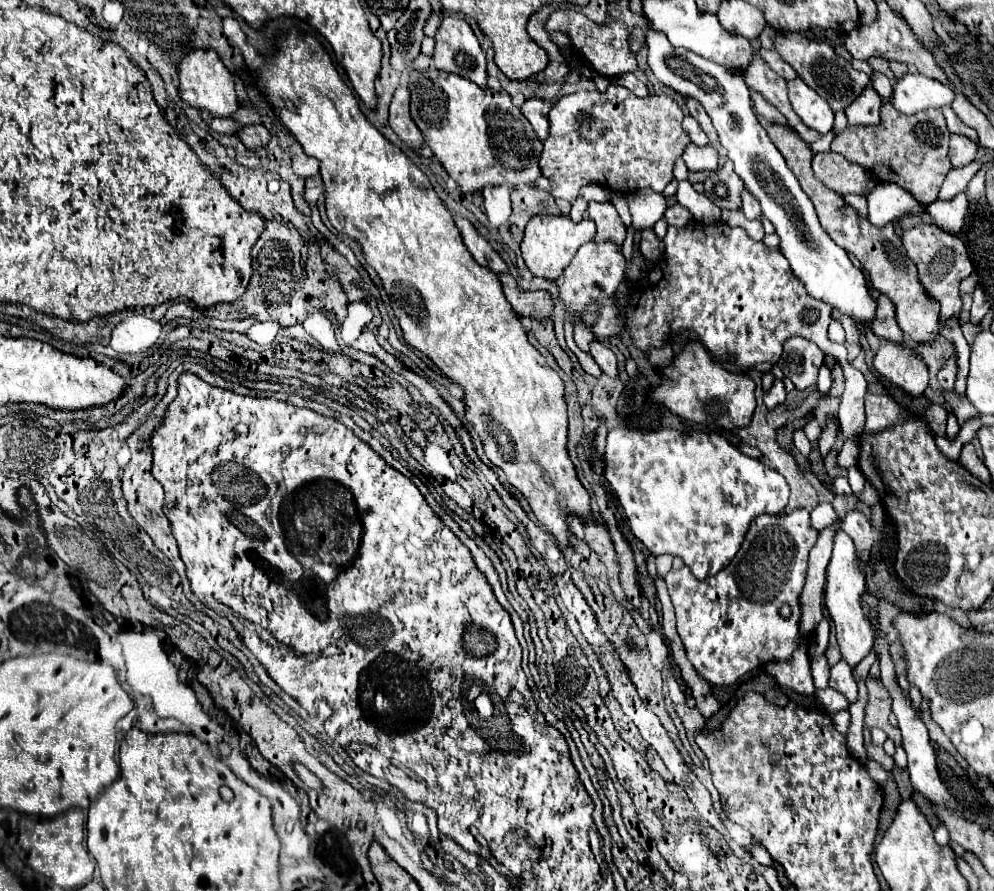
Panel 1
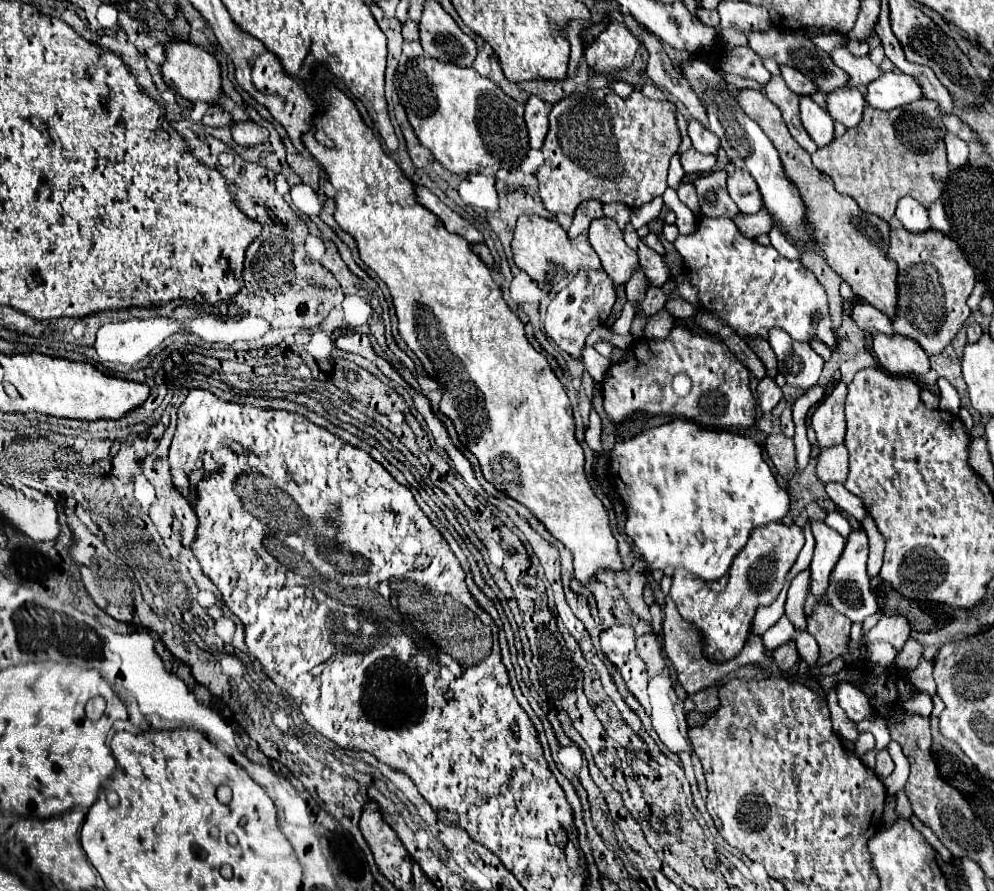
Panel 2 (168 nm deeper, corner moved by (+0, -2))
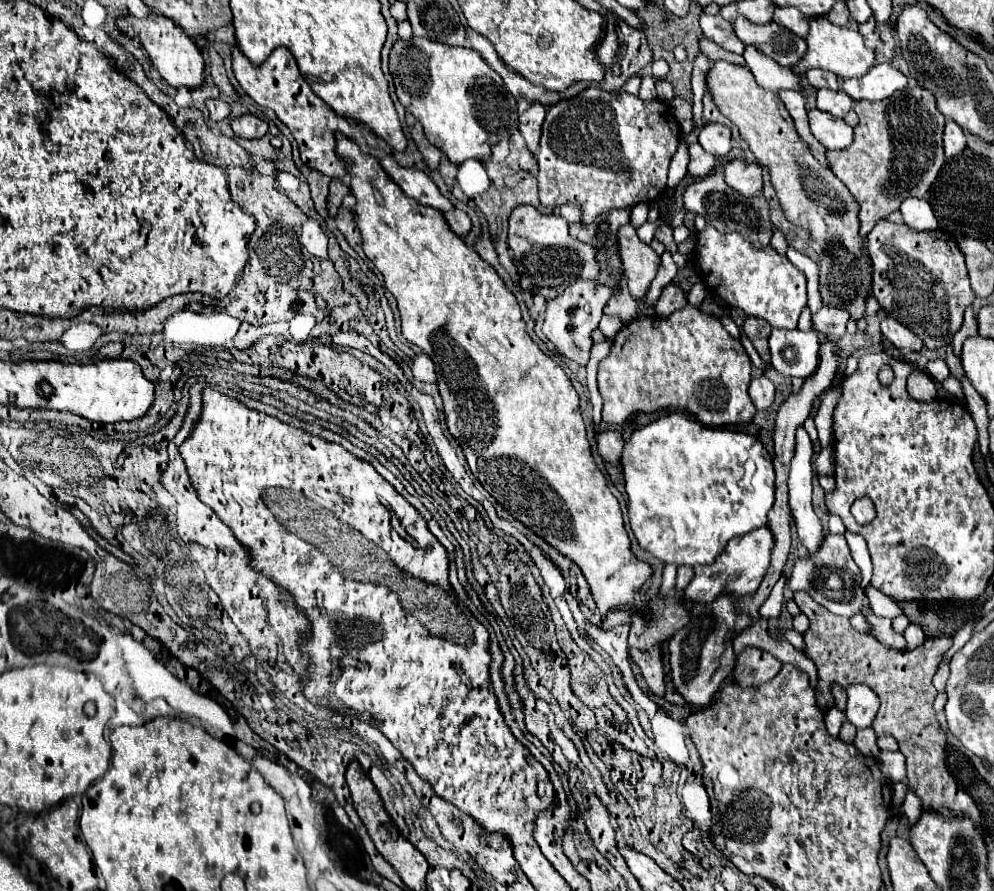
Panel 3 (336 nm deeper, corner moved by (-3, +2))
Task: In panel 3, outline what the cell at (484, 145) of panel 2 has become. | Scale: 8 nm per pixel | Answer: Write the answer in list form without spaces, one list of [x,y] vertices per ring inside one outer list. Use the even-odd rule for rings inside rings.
[[[411,36],[409,40],[397,40],[389,56],[389,72],[395,82],[399,102],[421,122],[427,140],[449,156],[453,164],[463,164],[467,158],[483,160],[491,156],[491,144],[509,140],[517,132],[517,102],[503,90],[501,76],[479,56],[477,50],[465,46],[447,46],[443,42],[431,42],[429,38]]]

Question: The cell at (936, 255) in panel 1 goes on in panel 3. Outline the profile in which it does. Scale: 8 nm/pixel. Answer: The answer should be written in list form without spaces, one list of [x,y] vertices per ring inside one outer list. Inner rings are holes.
[[[883,220],[867,234],[867,250],[875,268],[873,296],[885,314],[917,334],[929,350],[951,344],[953,334],[961,328],[965,308],[975,300],[955,238],[943,230],[917,232],[907,224]]]

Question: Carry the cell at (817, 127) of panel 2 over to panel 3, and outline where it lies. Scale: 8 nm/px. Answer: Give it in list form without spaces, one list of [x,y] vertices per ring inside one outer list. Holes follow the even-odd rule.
[[[817,108],[809,110],[809,124],[813,136],[827,146],[827,150],[847,148],[853,142],[853,128],[843,120],[839,122],[835,116],[821,112]]]

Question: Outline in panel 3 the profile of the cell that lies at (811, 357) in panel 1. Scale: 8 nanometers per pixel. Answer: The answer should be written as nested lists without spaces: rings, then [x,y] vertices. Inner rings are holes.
[[[773,328],[769,348],[771,366],[783,376],[809,376],[819,364],[819,340],[815,332]]]

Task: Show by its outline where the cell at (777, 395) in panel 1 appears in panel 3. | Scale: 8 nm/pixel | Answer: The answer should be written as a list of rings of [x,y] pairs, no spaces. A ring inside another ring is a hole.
[[[759,376],[759,378],[753,378],[751,384],[749,384],[749,396],[755,404],[757,410],[767,410],[771,404],[773,404],[773,396],[775,396],[775,386],[769,378],[765,376]]]

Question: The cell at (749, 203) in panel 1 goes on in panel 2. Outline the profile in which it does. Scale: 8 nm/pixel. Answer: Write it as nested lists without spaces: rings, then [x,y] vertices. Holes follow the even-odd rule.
[[[734,170],[728,178],[728,194],[744,214],[754,214],[762,208],[762,196],[756,182],[746,170]]]

